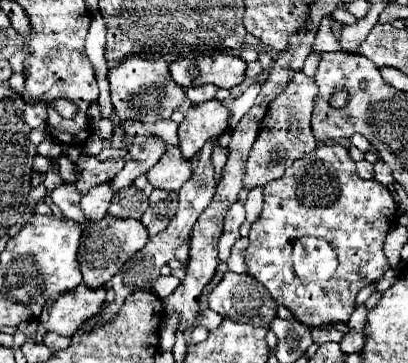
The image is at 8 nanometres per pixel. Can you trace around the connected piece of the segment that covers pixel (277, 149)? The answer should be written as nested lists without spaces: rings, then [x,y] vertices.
[[[301,70],[293,72],[291,82],[285,86],[285,92],[279,94],[271,104],[267,114],[261,120],[255,144],[249,152],[247,170],[243,184],[251,190],[255,186],[265,186],[271,180],[281,178],[281,174],[293,166],[295,160],[303,158],[311,150],[317,148],[317,140],[311,134],[311,110],[317,98],[317,84],[313,78],[305,76]]]

